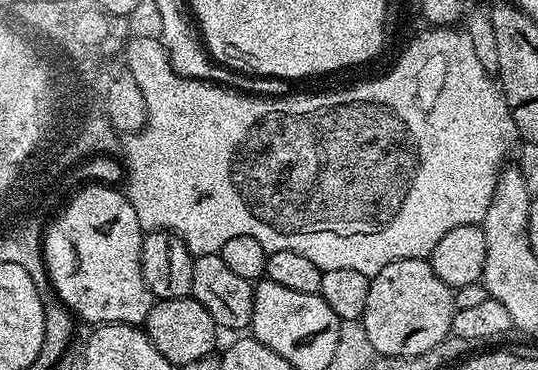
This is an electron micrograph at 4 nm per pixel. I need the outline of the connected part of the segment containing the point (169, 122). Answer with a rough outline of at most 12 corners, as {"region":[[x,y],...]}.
{"region":[[467,30],[283,98],[126,67],[134,213],[371,277],[483,224],[517,138]]}

